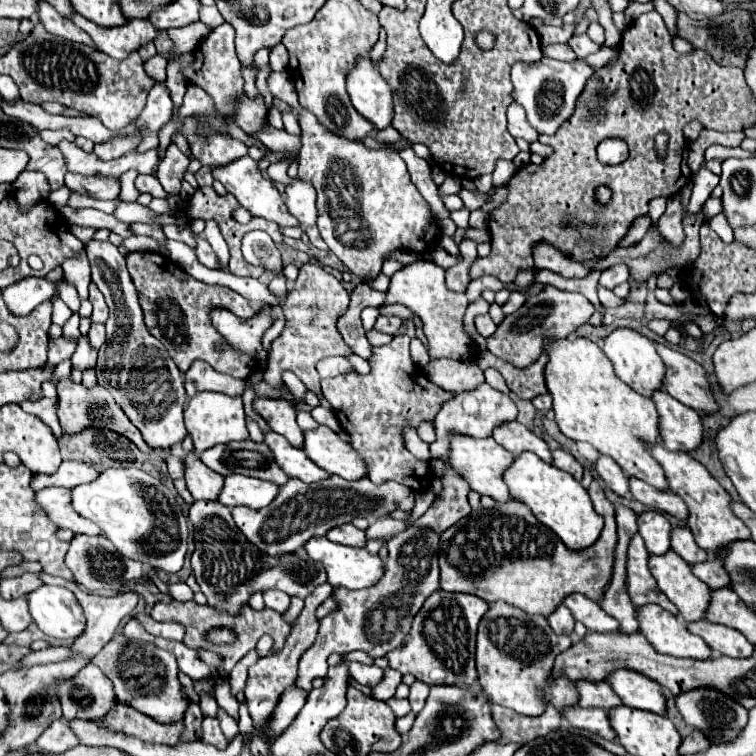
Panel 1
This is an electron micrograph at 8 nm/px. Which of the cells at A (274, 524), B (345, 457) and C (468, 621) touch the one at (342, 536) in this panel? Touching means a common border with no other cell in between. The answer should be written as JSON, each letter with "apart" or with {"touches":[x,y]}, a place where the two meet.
{"A":{"touches":[336,526]},"B":"apart","C":"apart"}

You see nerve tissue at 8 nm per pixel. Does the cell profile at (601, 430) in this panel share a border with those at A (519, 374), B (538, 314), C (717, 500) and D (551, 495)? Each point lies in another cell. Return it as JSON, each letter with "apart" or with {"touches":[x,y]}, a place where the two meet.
{"A":{"touches":[544,371]},"B":{"touches":[556,339]},"C":{"touches":[660,464]},"D":"apart"}

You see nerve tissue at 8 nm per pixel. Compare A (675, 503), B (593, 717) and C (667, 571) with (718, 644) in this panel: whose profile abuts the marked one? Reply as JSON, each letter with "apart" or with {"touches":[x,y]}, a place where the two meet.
{"A":"apart","B":"apart","C":{"touches":[696,621]}}

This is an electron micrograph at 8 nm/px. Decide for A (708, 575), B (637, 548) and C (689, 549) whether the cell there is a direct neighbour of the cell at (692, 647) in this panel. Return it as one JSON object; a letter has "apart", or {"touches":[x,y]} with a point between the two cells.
{"A":"apart","B":{"touches":[660,607]},"C":"apart"}

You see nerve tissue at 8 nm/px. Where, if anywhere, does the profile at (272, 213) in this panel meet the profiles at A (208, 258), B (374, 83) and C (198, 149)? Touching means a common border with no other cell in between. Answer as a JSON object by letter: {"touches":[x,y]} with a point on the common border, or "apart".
{"A":"apart","B":"apart","C":{"touches":[230,162]}}

